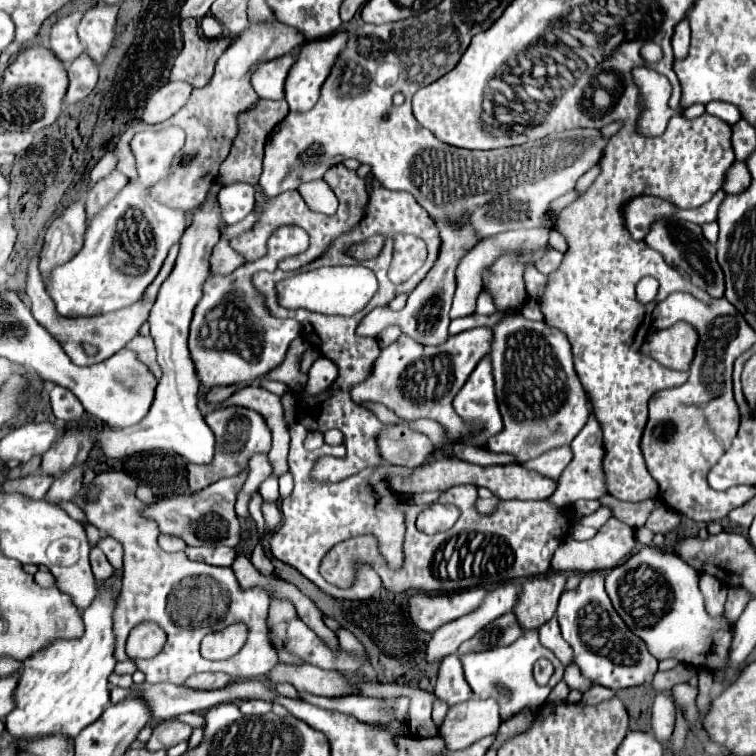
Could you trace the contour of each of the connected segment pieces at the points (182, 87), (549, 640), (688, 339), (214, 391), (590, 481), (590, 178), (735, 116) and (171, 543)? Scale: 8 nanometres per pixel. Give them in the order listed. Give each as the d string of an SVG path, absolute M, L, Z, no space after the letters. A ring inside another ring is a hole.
M185 82L165 84L147 100L147 106L143 110L143 122L145 124L167 122L177 110L183 108L191 90L193 90L193 86L185 84Z
M551 618L549 622L545 622L539 630L539 640L545 648L549 648L563 664L571 664L573 662L573 650L569 648L569 644L563 640L559 624L555 618Z
M677 322L671 328L653 332L653 336L643 342L641 352L669 370L687 370L695 344L697 332L693 332L689 324Z
M215 386L211 388L211 392L207 392L207 400L209 402L223 402L227 400L239 386Z
M591 412L587 424L583 426L583 430L575 436L575 440L571 442L571 450L573 450L573 460L571 464L563 470L561 478L558 480L556 491L548 501L555 504L557 508L569 508L571 504L575 504L581 498L603 498L607 496L607 478L605 478L605 470L603 470L603 458L605 458L605 448L603 448L603 432L599 428L599 422L595 420L595 414Z
M599 166L591 168L589 172L585 172L585 174L581 176L581 180L577 182L577 190L579 190L579 192L585 192L585 190L595 182L595 178L599 176L599 172L601 172L601 168L599 168Z
M711 102L711 104L707 104L705 108L707 108L707 114L721 118L721 120L727 122L729 126L733 126L735 122L741 120L741 112L737 110L737 106L733 108L733 104L729 104L729 102Z
M159 536L159 546L165 550L165 552L183 552L187 546L181 538L177 536Z

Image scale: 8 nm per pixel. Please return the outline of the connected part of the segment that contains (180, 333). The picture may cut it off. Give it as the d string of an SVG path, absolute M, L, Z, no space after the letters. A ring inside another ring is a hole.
M203 202L201 208L193 216L193 224L185 230L181 238L175 268L169 274L169 278L163 282L163 286L159 288L157 302L149 316L151 336L157 346L157 360L163 370L163 376L157 384L155 402L149 414L141 420L141 424L135 424L133 428L123 428L123 430L105 428L101 432L101 446L109 458L131 456L131 454L149 452L149 450L173 450L191 464L207 466L213 460L215 436L211 428L205 424L197 408L197 392L201 382L195 374L197 370L191 360L187 338L189 338L189 324L193 318L193 310L199 304L203 296L203 284L211 274L209 256L211 256L211 248L219 240L219 226L221 226L219 204Z

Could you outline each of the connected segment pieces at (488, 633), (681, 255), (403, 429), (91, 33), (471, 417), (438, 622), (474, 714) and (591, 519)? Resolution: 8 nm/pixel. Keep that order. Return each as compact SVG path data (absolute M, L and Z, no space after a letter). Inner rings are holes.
M509 612L509 614L493 620L491 624L487 624L471 640L463 642L459 646L459 654L491 650L491 648L497 648L497 646L507 646L507 644L513 644L521 634L523 634L523 628L517 622L517 616L513 612Z
M661 218L661 220L655 220L651 224L651 230L645 236L645 242L653 250L661 252L663 258L665 258L665 262L671 264L673 268L677 268L695 286L699 286L705 292L709 292L709 296L713 296L713 298L721 298L723 296L725 284L723 284L721 266L717 264L715 246L705 240L705 236L701 234L701 226L685 222L685 220L677 220L677 218Z
M385 426L377 436L377 448L387 464L421 466L433 444L425 434L409 426Z
M101 6L101 10L89 10L79 24L79 40L85 44L85 52L89 58L101 66L107 52L115 40L115 24L117 24L117 8Z
M487 354L481 358L481 362L471 372L465 386L453 400L457 414L465 422L481 428L475 438L465 440L467 446L485 448L489 438L503 430L501 414L497 408L497 396L495 396L495 380L493 380L491 372L493 372L491 358Z
M473 588L473 590L463 590L455 594L443 594L443 596L425 596L425 594L415 594L409 600L409 612L411 620L425 632L435 632L443 624L465 616L473 612L481 604L481 600L487 596L487 590L483 588Z
M471 698L449 708L439 736L445 738L449 748L467 748L481 736L497 732L501 726L499 704L495 698Z
M601 506L597 512L593 512L593 514L589 514L589 516L585 516L583 520L581 520L581 524L585 524L585 526L593 526L595 529L601 528L609 518L613 518L613 512L611 512L611 508L607 508L607 506Z

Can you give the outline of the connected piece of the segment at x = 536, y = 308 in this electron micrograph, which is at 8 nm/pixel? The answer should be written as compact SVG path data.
M527 300L527 302L525 302L525 308L521 310L521 314L523 314L525 318L529 318L529 320L543 320L541 306L539 306L539 302L535 302L535 300Z

